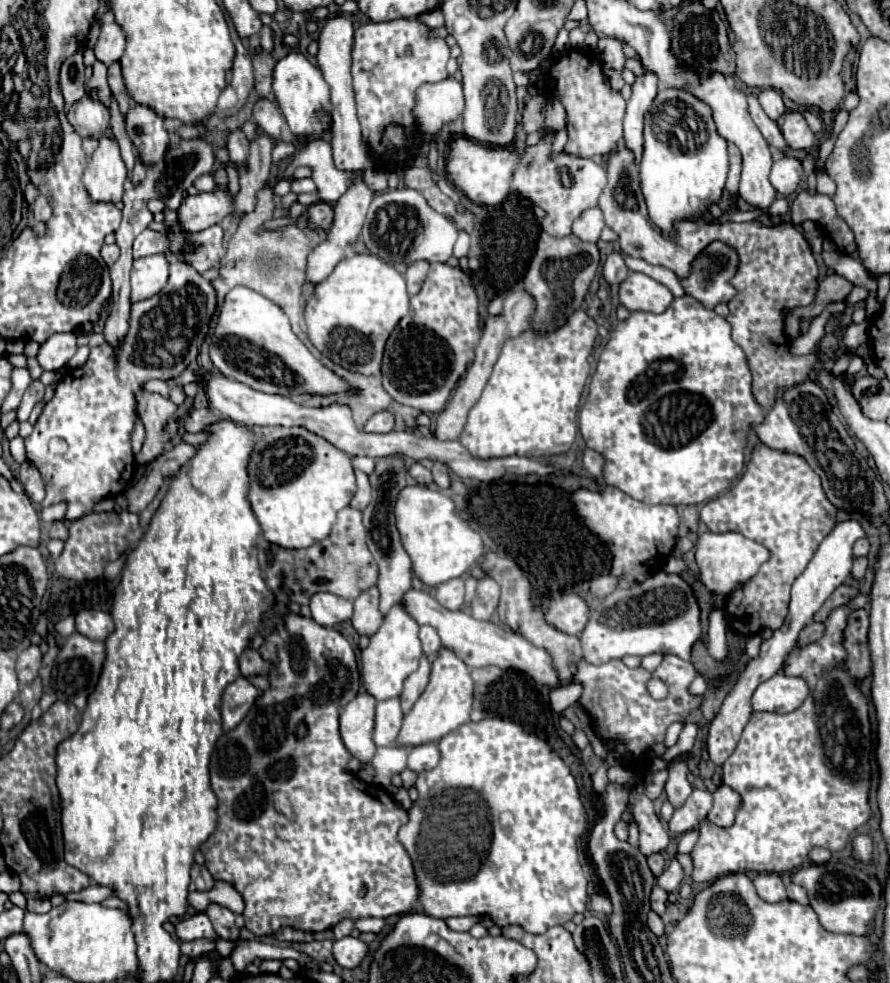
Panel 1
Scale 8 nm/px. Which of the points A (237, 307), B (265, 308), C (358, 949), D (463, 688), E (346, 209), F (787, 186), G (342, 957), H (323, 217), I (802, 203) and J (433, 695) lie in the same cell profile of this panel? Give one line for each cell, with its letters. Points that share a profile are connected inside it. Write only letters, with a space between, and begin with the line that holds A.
A B
C G
D J
E
F
H
I

